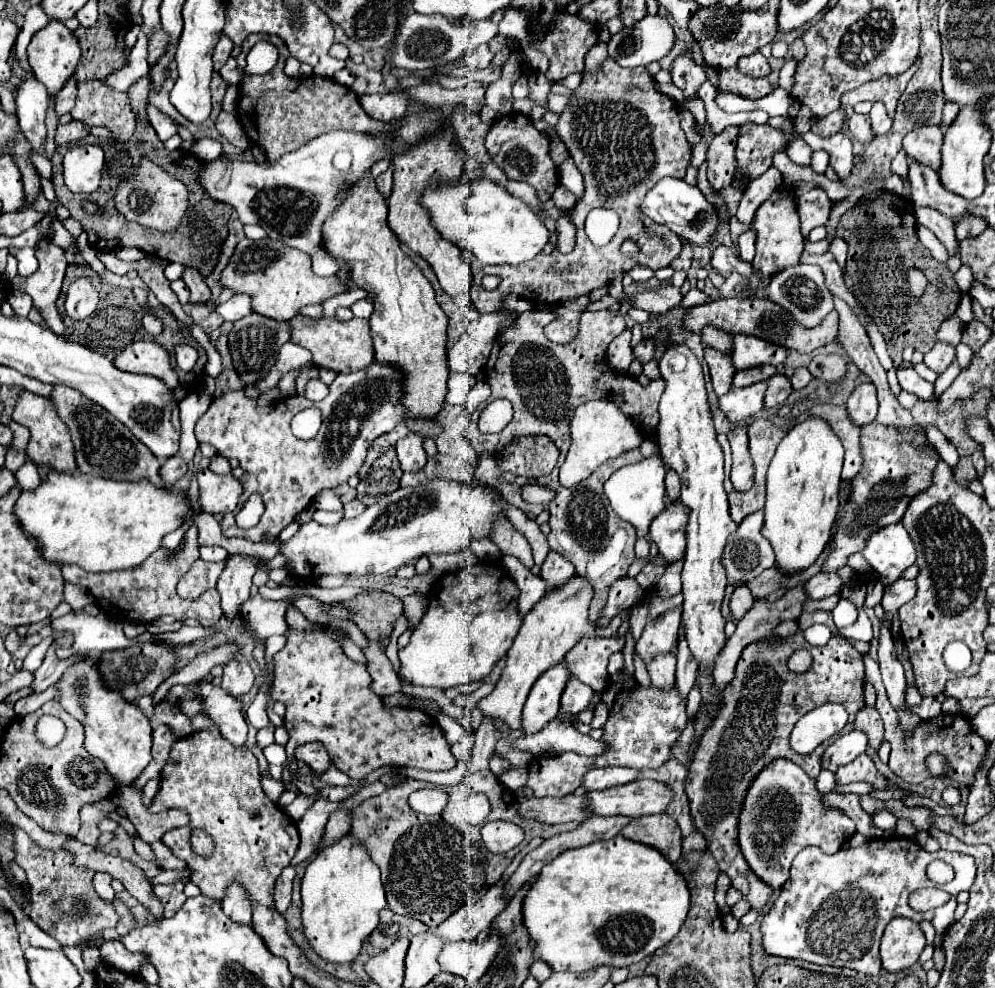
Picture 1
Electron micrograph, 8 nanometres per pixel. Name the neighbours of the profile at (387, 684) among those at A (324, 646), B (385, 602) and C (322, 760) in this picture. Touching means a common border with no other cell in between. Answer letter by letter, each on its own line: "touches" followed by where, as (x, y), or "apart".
A: touches (370, 681)
B: touches (379, 640)
C: apart

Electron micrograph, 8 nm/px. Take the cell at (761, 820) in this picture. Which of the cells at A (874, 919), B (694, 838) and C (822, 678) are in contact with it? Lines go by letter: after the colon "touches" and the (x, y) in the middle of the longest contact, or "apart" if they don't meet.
A: touches (802, 850)
B: apart
C: touches (741, 811)

